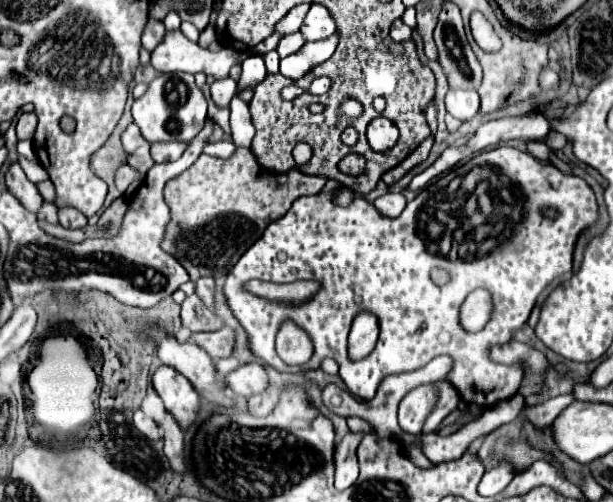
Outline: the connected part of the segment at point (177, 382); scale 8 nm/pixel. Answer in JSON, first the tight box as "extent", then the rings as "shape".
{"extent":[153,365,199,431],"shape":[[[161,365],[153,375],[153,387],[163,399],[165,409],[175,417],[179,427],[187,431],[199,413],[199,395],[193,385],[175,369]]]}

